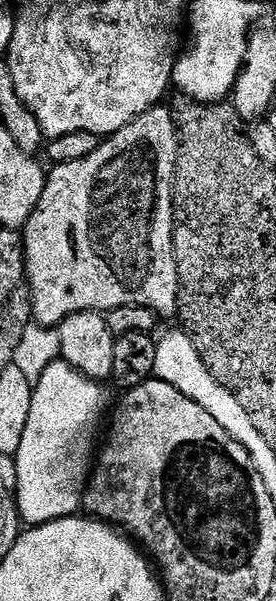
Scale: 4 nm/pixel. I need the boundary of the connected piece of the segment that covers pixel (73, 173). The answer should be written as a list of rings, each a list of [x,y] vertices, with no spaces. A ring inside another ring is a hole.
[[[158,104],[143,112],[131,124],[119,128],[119,132],[108,135],[91,152],[91,156],[83,156],[83,160],[56,163],[48,171],[43,196],[35,208],[35,212],[25,222],[25,277],[27,293],[33,300],[33,322],[41,328],[60,327],[67,316],[78,314],[80,310],[100,310],[108,312],[120,306],[147,306],[162,319],[178,313],[181,281],[177,271],[177,252],[173,248],[173,231],[175,229],[175,207],[173,205],[173,182],[177,178],[177,119],[174,111]]]

